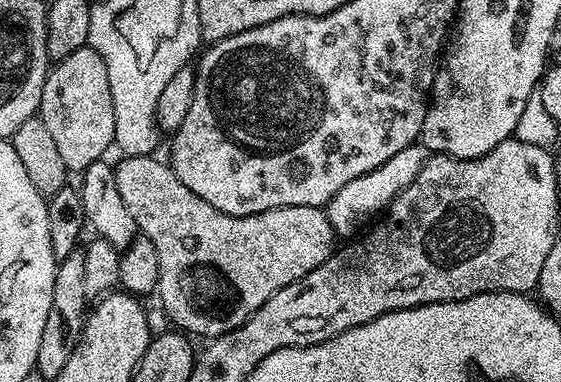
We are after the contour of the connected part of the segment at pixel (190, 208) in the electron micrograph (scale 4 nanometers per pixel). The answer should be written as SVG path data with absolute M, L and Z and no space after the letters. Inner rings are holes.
M157 155L148 156L122 156L114 164L114 177L116 178L116 190L120 190L120 198L124 206L128 206L128 214L132 214L132 222L136 222L139 233L147 236L156 246L156 254L160 254L160 278L156 289L156 296L162 299L162 308L166 316L171 320L175 329L194 336L206 336L213 338L240 326L240 314L250 312L250 308L259 308L272 298L284 286L304 278L316 266L320 266L335 251L336 233L330 228L330 223L322 208L312 206L284 206L264 210L255 216L233 216L216 210L216 206L208 206L204 198L196 198L180 178L170 168L165 159L157 160ZM214 264L214 268L222 268L226 276L231 276L242 291L243 307L232 318L223 320L210 320L204 318L198 312L188 310L186 295L190 288L192 270L196 266L208 266Z

